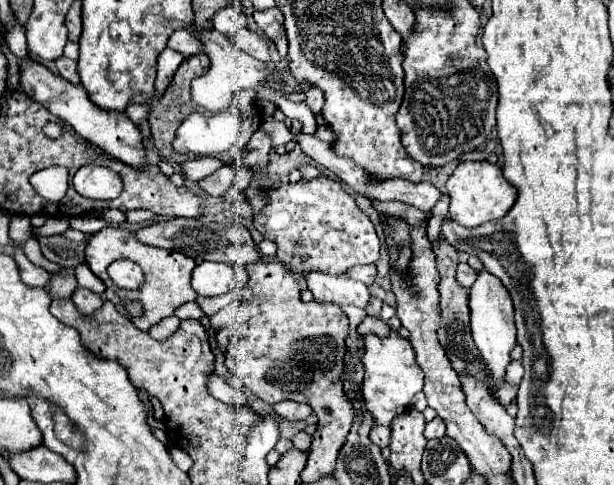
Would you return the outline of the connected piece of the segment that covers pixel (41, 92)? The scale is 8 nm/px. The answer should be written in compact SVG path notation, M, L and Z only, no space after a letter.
M20 59L20 69L22 69L22 89L26 95L30 95L32 101L38 101L40 105L44 105L50 113L54 113L56 117L66 121L82 139L100 147L110 157L114 157L118 161L126 161L126 165L134 165L136 169L146 165L142 135L140 135L138 127L126 117L126 113L104 111L104 109L96 107L90 101L90 97L82 85L66 83L66 79L62 79L60 75L54 75L40 63L34 63L30 59Z

